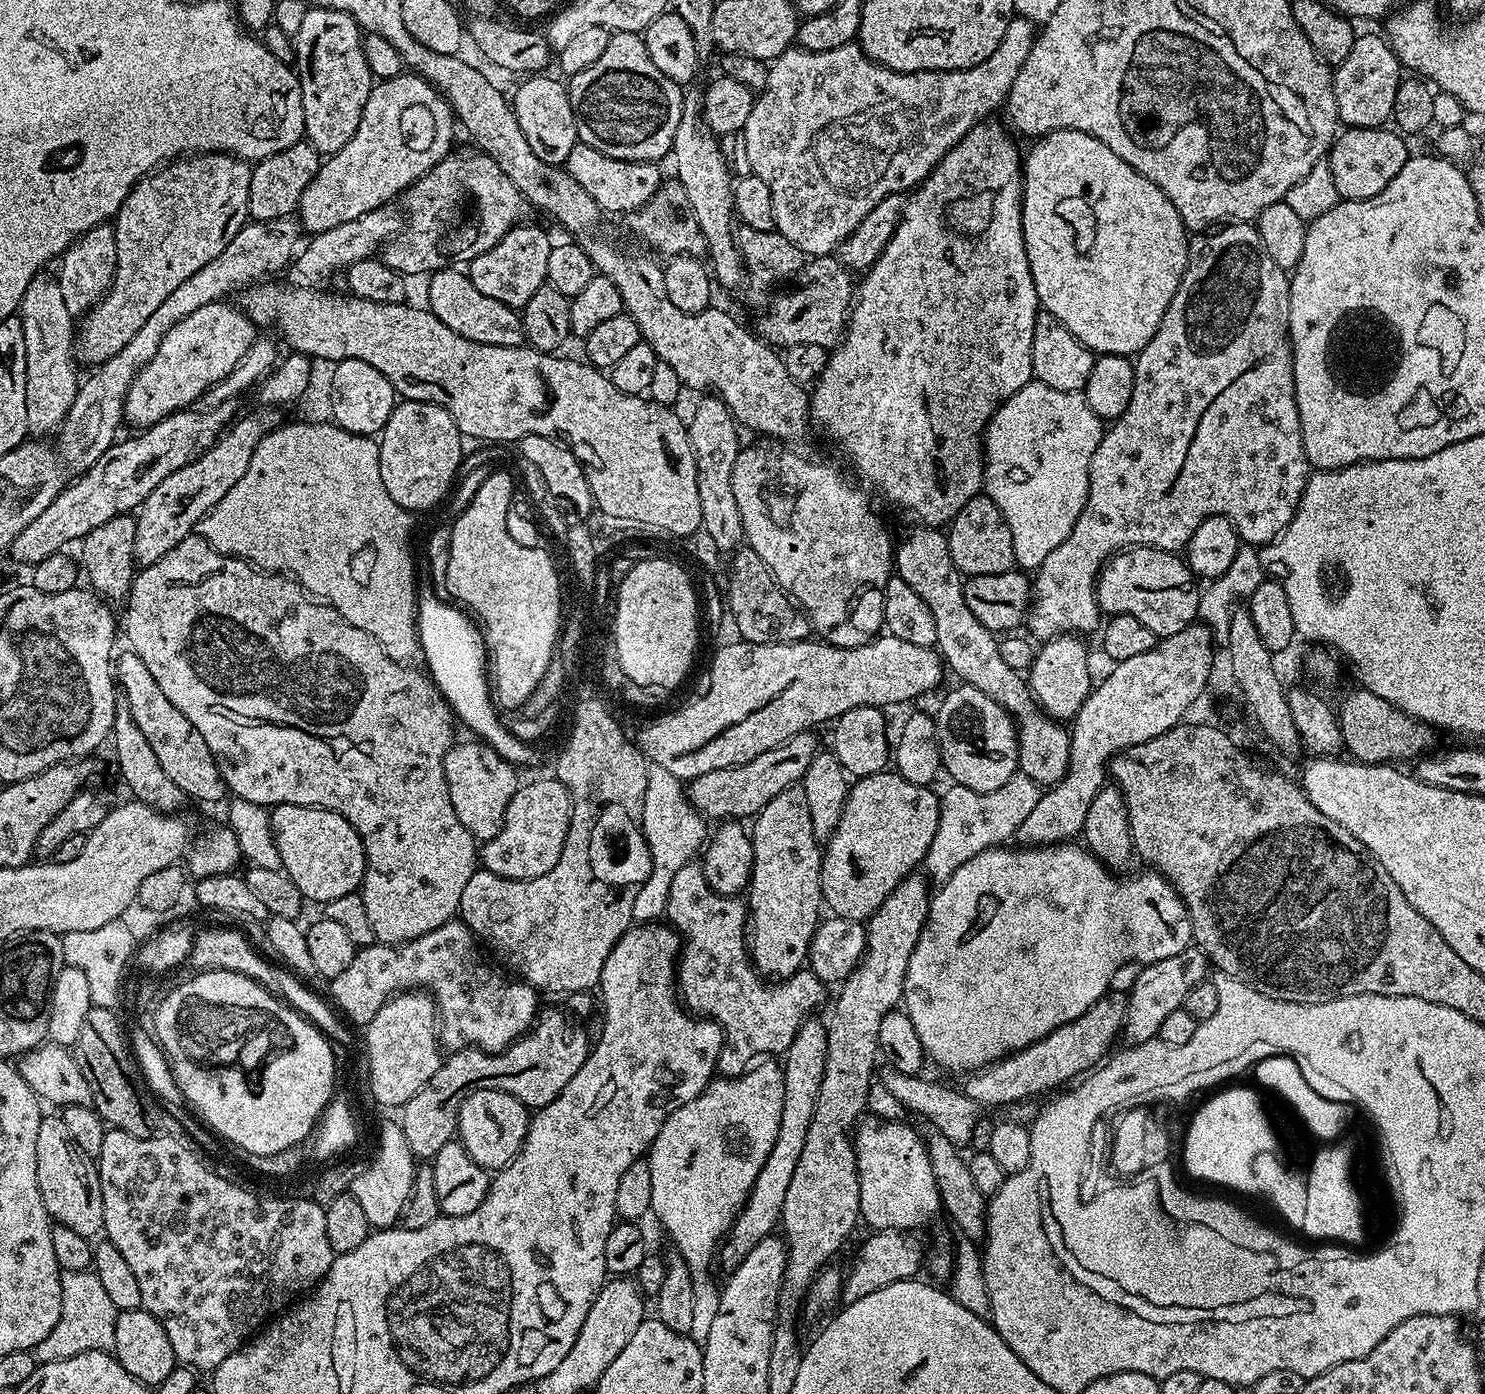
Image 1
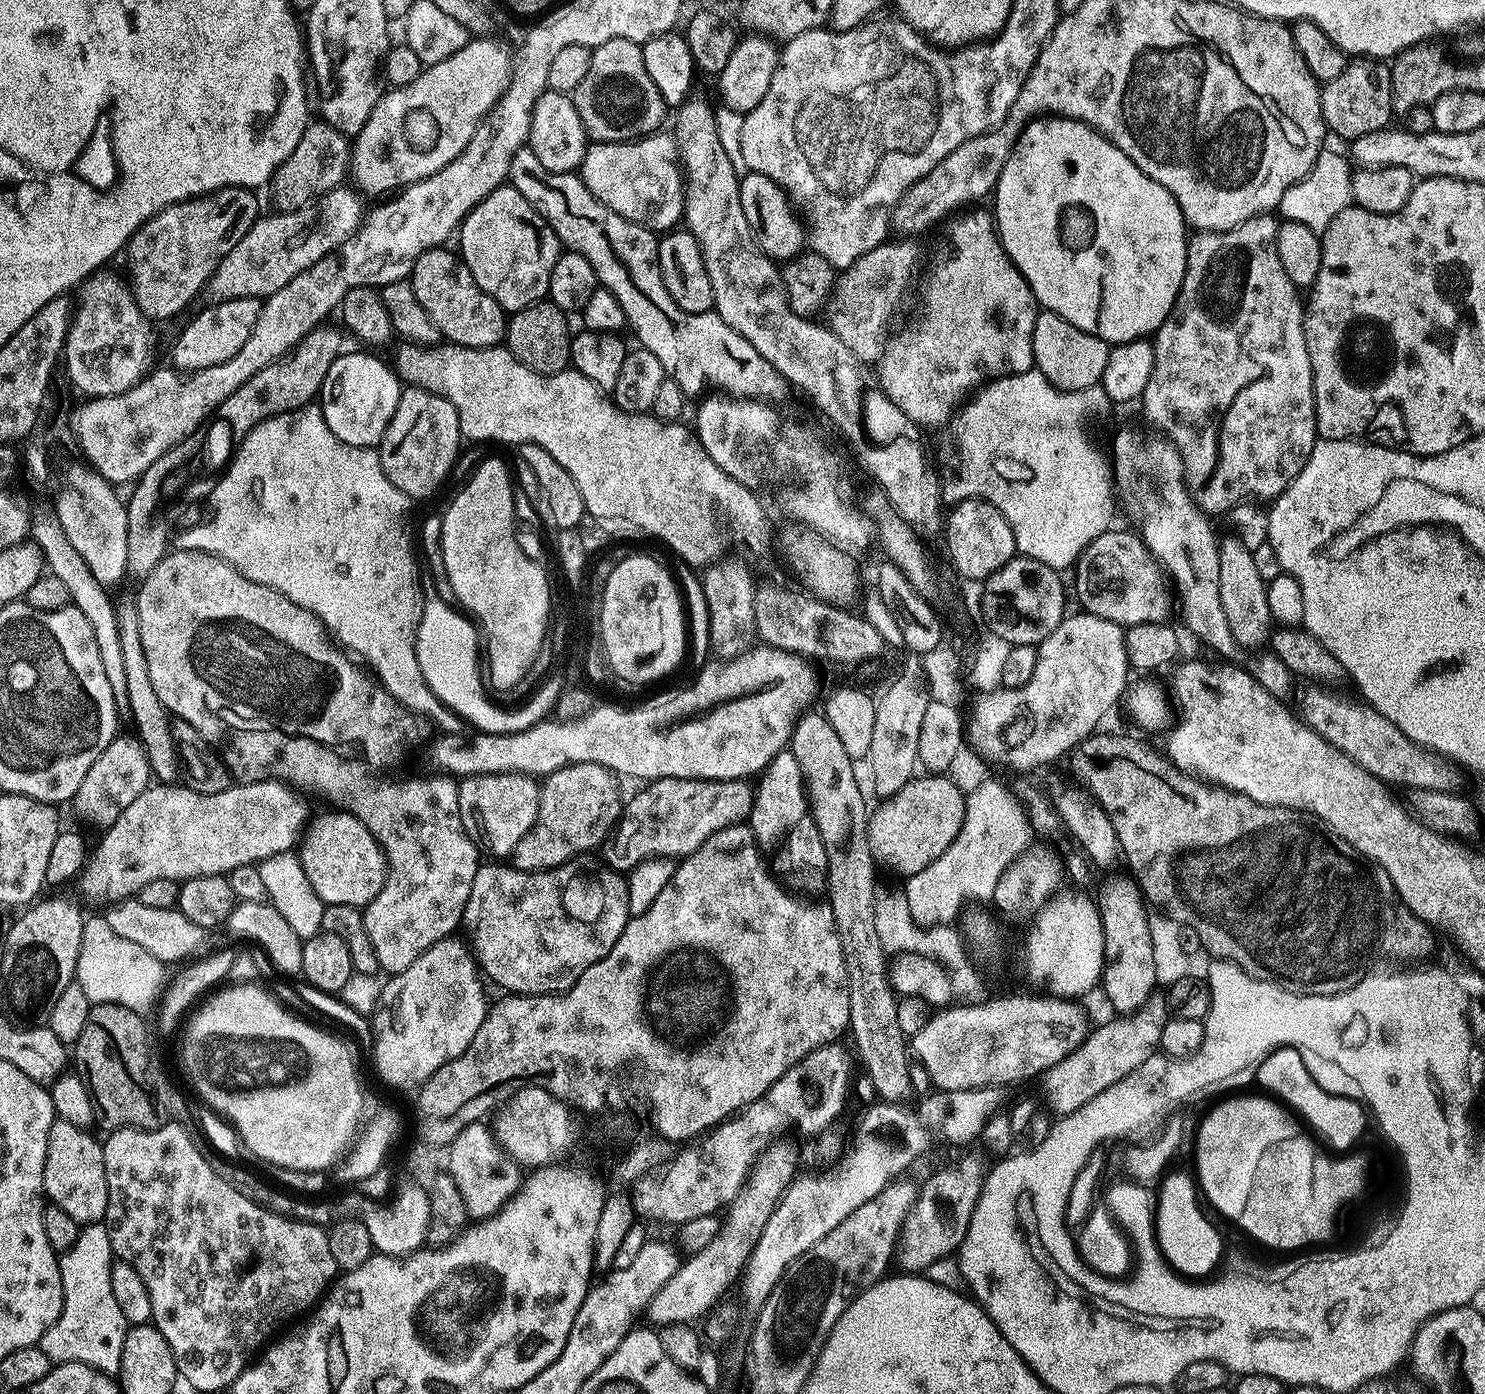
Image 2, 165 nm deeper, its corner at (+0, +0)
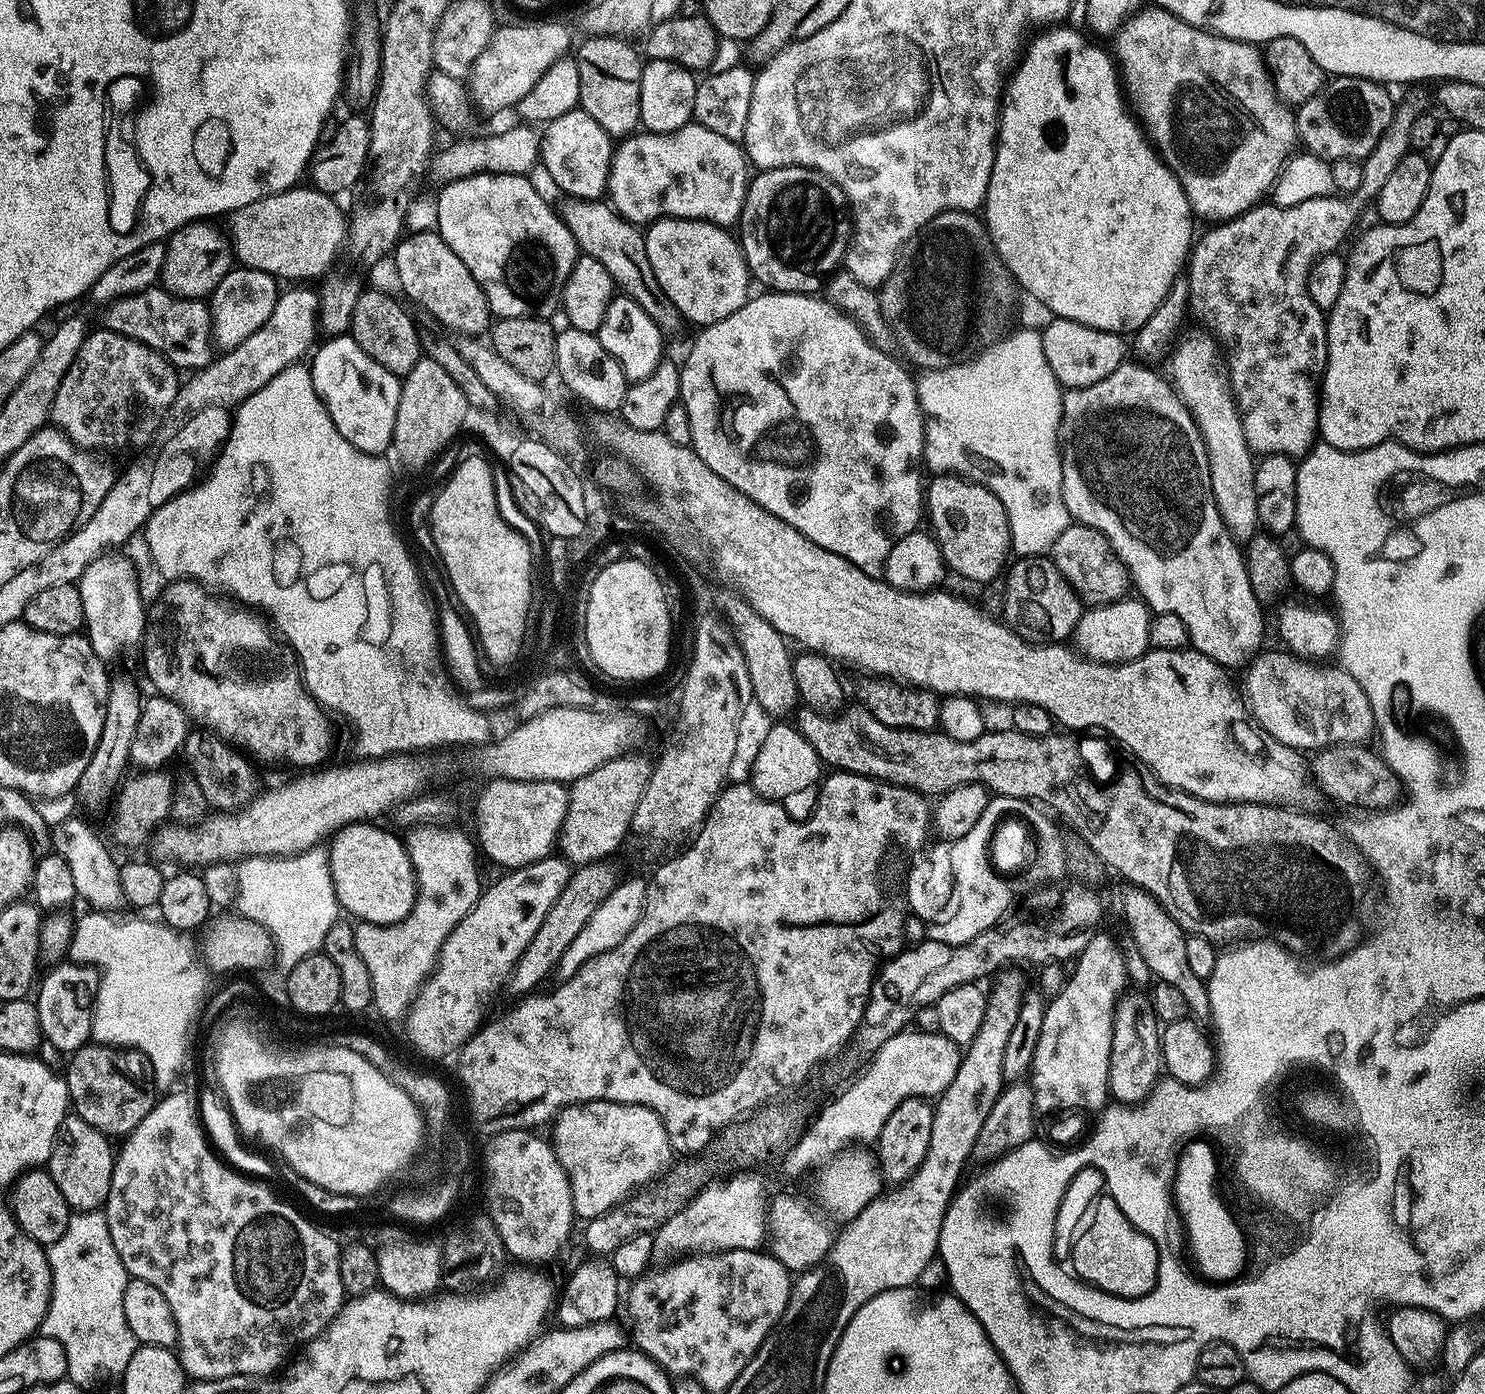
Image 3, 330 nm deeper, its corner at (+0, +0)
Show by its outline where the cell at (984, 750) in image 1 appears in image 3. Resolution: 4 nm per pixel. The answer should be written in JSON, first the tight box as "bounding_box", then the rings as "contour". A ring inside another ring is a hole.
{"bounding_box":[1074,598,1150,664],"contour":[[[1125,598],[1114,602],[1113,604],[1102,604],[1092,606],[1081,615],[1080,621],[1076,623],[1076,631],[1074,633],[1075,647],[1081,648],[1083,655],[1088,660],[1098,664],[1125,664],[1128,660],[1137,660],[1139,656],[1143,656],[1149,651],[1148,643],[1148,622],[1150,619],[1150,609],[1143,600],[1139,598]]]}

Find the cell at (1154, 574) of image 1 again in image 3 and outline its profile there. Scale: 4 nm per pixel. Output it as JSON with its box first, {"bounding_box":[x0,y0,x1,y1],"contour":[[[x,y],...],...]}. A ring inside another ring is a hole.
{"bounding_box":[1050,523,1130,606],"contour":[[[1069,523],[1050,553],[1051,560],[1076,591],[1081,601],[1088,606],[1113,604],[1125,599],[1130,592],[1130,573],[1120,557],[1112,550],[1112,544],[1098,530],[1085,524]]]}

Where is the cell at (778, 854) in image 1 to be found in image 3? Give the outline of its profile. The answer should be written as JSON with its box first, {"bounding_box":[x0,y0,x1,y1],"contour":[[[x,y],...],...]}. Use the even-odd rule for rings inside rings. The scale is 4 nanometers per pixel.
{"bounding_box":[752,722,822,802],"contour":[[[776,722],[764,736],[756,757],[752,760],[752,789],[762,798],[777,802],[787,801],[787,796],[795,792],[804,792],[812,783],[815,785],[821,779],[822,761],[820,755],[806,742],[799,727],[788,725],[788,722]],[[817,779],[817,780],[816,780]],[[816,780],[816,781],[815,781]]]}

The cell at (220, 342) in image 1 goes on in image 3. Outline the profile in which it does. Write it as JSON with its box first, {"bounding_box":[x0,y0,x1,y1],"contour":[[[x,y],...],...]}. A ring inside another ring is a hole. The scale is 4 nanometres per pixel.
{"bounding_box":[208,267,278,350],"contour":[[[233,267],[218,282],[218,286],[212,291],[208,304],[208,319],[210,321],[210,340],[220,350],[227,350],[234,346],[242,346],[254,330],[262,330],[264,323],[274,314],[274,306],[278,295],[277,277],[271,276],[257,268]]]}

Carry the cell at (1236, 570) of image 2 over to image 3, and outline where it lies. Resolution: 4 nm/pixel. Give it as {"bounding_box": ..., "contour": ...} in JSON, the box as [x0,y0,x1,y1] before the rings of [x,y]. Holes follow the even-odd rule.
{"bounding_box":[1171,340,1260,542],"contour":[[[1192,340],[1189,344],[1181,346],[1180,353],[1178,348],[1171,357],[1171,379],[1180,399],[1184,401],[1185,408],[1196,421],[1200,437],[1204,439],[1204,448],[1208,452],[1212,493],[1218,506],[1218,514],[1234,541],[1249,542],[1258,535],[1260,528],[1258,498],[1254,490],[1257,461],[1254,459],[1254,453],[1248,449],[1248,443],[1244,438],[1244,424],[1236,410],[1225,373],[1215,368],[1216,360],[1212,357],[1213,341],[1208,340]]]}

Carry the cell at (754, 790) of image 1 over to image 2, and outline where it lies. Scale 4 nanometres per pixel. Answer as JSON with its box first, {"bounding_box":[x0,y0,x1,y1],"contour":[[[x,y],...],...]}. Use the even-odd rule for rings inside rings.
{"bounding_box":[603,778,753,874],"contour":[[[662,778],[649,780],[641,792],[632,796],[632,801],[625,803],[618,827],[611,837],[612,848],[605,847],[603,863],[612,871],[627,874],[642,862],[657,858],[683,858],[694,854],[706,838],[718,830],[729,828],[731,824],[745,823],[752,809],[753,785],[748,780],[687,780],[686,778]]]}

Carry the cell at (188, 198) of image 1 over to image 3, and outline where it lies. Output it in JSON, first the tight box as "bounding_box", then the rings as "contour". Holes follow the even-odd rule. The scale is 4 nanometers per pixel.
{"bounding_box":[159,222,234,300],"contour":[[[193,222],[172,233],[166,241],[164,265],[160,271],[159,283],[183,300],[204,300],[222,282],[222,278],[234,267],[234,247],[231,239],[212,222]]]}

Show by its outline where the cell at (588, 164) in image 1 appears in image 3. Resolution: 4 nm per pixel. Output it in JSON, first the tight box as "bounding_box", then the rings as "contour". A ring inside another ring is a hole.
{"bounding_box":[606,122,750,226],"contour":[[[697,122],[683,124],[673,132],[644,130],[621,139],[615,145],[606,196],[624,219],[637,226],[647,226],[664,216],[677,216],[679,220],[709,220],[712,224],[732,226],[740,219],[744,189],[750,179],[749,173],[744,173],[744,164],[746,157],[735,141],[727,140]]]}

